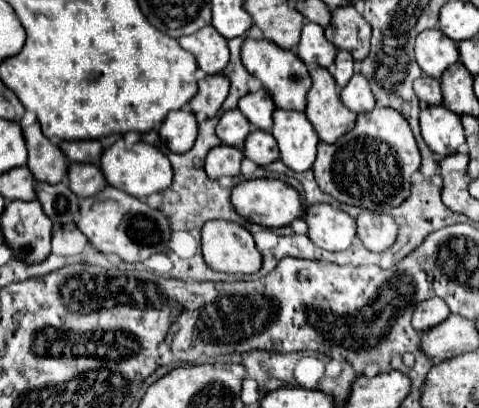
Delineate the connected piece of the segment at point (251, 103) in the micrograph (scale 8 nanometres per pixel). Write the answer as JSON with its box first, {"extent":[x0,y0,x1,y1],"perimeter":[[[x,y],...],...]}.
{"extent":[239,89,275,131],"perimeter":[[[259,89],[255,93],[247,93],[245,97],[241,97],[239,109],[249,119],[249,123],[255,125],[257,129],[263,129],[263,131],[271,129],[271,125],[273,125],[271,113],[275,111],[275,103],[265,93],[265,89]]]}

